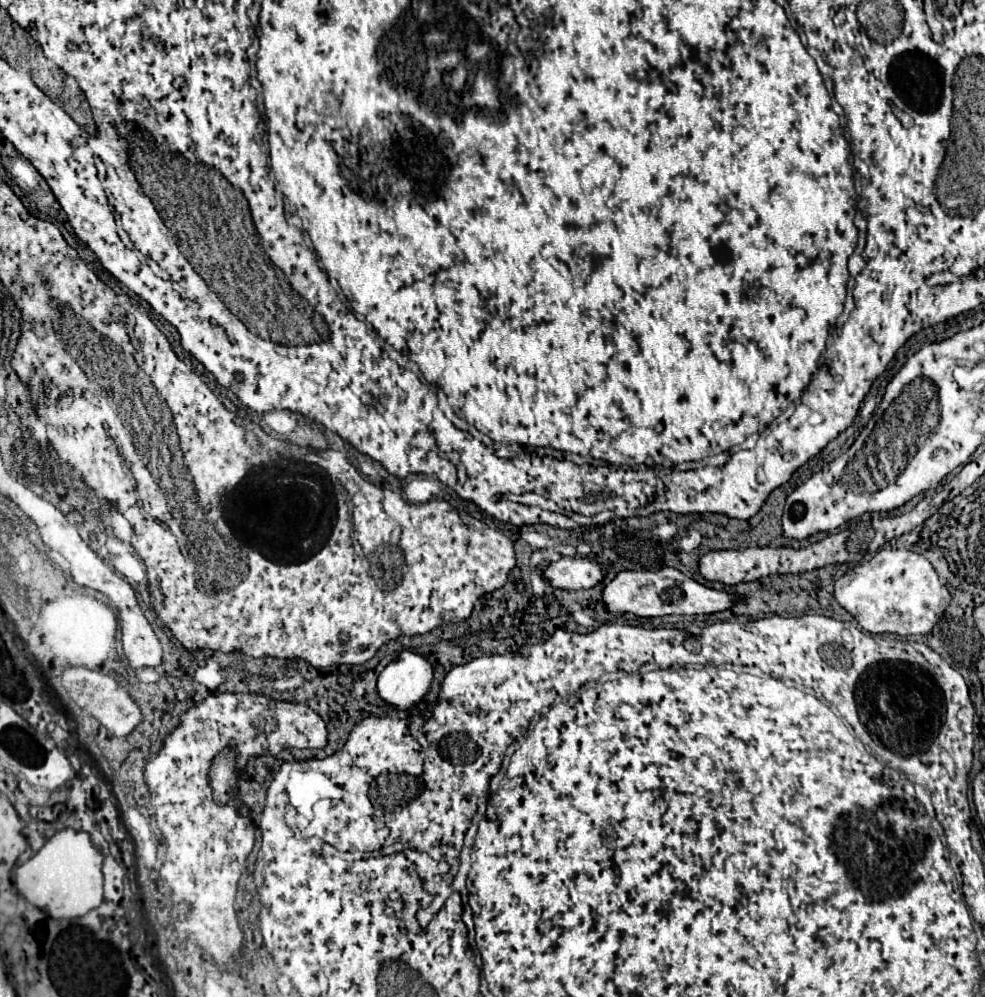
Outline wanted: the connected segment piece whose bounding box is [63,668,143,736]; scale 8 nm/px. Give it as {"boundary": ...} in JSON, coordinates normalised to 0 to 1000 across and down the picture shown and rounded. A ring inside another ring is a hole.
{"boundary":[[[68,670],[64,674],[64,688],[68,690],[70,698],[78,704],[78,708],[88,712],[94,720],[98,720],[115,738],[133,736],[145,722],[143,710],[131,698],[129,690],[105,674],[96,674],[96,672],[88,672],[88,670]]]}

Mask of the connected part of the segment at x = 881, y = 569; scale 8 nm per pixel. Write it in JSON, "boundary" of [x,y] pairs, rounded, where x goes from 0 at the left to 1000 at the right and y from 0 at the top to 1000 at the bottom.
{"boundary":[[[917,550],[892,552],[884,562],[870,566],[848,584],[850,604],[884,636],[941,636],[951,618],[963,606],[963,592],[953,584],[945,564],[931,554]]]}

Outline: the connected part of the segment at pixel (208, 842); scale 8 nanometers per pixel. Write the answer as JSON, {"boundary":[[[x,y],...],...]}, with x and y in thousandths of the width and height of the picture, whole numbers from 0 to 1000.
{"boundary":[[[214,694],[210,702],[190,712],[163,754],[149,764],[147,784],[159,818],[159,828],[170,843],[170,863],[163,881],[176,893],[176,905],[192,903],[196,913],[190,925],[180,925],[182,943],[190,939],[212,955],[222,969],[235,969],[237,957],[245,957],[247,935],[237,913],[241,885],[247,867],[257,851],[257,826],[241,816],[239,806],[220,808],[214,800],[210,772],[226,748],[241,752],[241,768],[249,770],[251,760],[283,756],[287,750],[330,750],[332,730],[312,706],[277,702],[261,694]]]}

